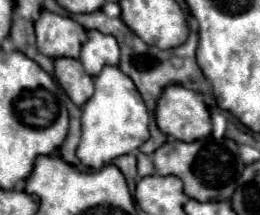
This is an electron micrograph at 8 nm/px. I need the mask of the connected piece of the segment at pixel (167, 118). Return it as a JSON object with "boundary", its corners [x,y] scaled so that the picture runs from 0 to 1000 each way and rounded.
{"boundary":[[[700,395],[631,414],[600,498],[600,572],[623,619],[692,656],[754,656],[815,609],[808,521],[777,442]]]}

